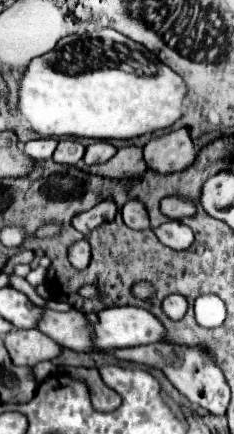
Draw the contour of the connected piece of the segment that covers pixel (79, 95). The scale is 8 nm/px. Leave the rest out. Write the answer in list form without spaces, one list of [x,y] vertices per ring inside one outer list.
[[[98,28],[88,36],[66,36],[56,44],[52,52],[30,62],[20,78],[18,110],[28,120],[30,128],[42,138],[78,136],[96,140],[128,140],[174,124],[182,116],[184,94],[186,84],[182,82],[182,78],[168,66],[160,64],[148,48],[112,28]]]

